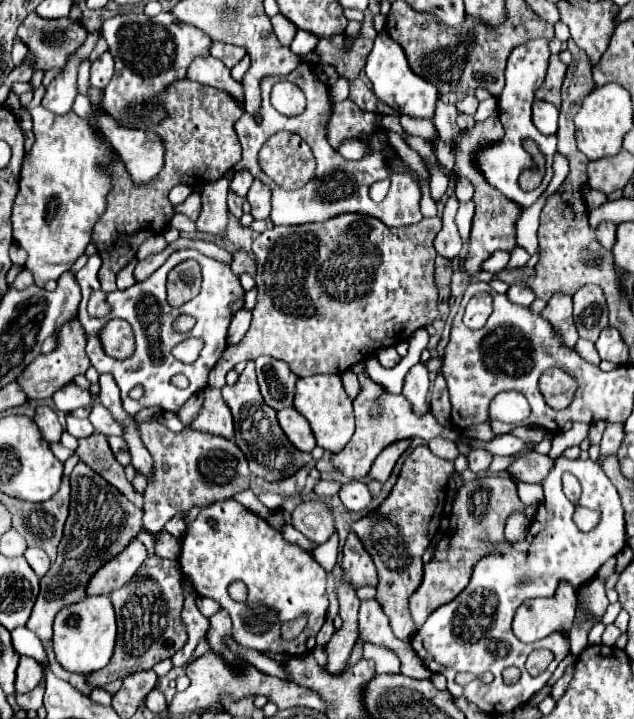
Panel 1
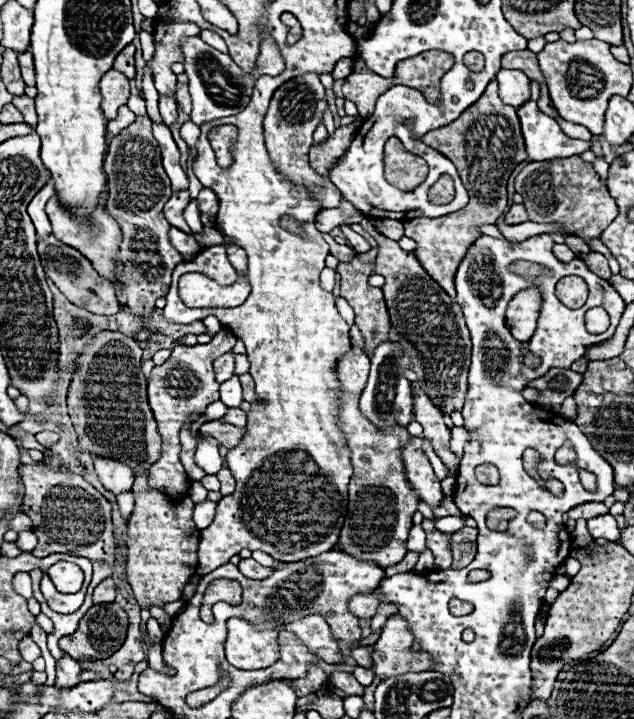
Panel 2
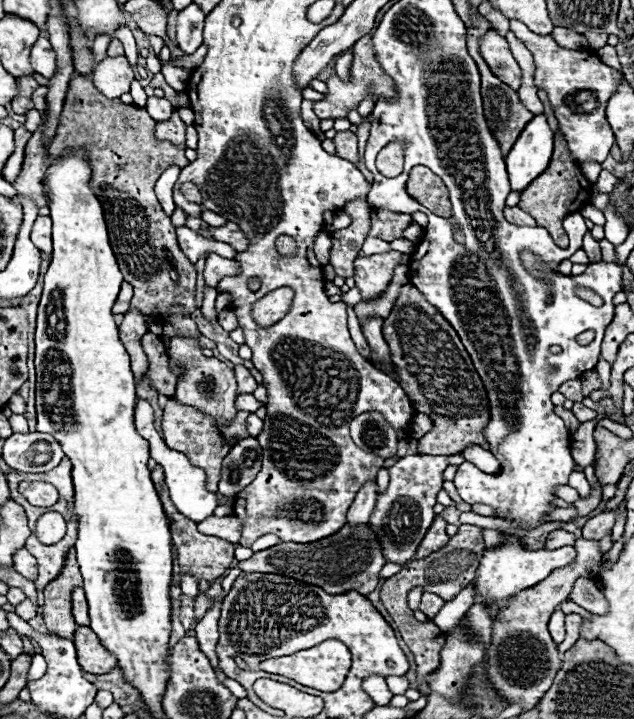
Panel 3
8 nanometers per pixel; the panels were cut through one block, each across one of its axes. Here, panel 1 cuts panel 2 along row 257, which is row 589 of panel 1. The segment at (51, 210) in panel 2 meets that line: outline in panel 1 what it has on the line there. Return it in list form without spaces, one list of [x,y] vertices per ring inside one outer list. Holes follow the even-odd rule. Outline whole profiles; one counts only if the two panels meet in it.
[[[134,538],[134,542],[130,542],[130,546],[122,550],[122,554],[116,554],[110,562],[106,562],[106,566],[102,566],[102,570],[98,570],[98,574],[94,574],[94,578],[90,578],[86,596],[110,594],[122,588],[136,574],[140,562],[146,560],[146,556],[146,546],[138,538]]]

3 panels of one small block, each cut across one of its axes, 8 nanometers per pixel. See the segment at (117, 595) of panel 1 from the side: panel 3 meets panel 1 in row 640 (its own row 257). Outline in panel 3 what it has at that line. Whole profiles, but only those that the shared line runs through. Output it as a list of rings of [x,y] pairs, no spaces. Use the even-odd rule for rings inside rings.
[[[74,76],[68,84],[64,108],[60,114],[60,126],[58,134],[52,140],[52,148],[56,156],[60,156],[66,150],[74,148],[84,148],[88,152],[90,166],[94,168],[94,180],[92,184],[98,184],[98,188],[106,188],[110,192],[110,224],[106,224],[110,232],[110,244],[116,256],[120,256],[120,270],[124,274],[124,280],[134,286],[134,296],[132,296],[132,306],[138,308],[144,316],[146,322],[150,324],[152,320],[164,320],[168,314],[168,308],[172,304],[184,306],[186,312],[196,310],[196,270],[190,260],[180,252],[178,242],[176,242],[176,232],[170,224],[170,218],[162,212],[156,196],[154,196],[154,184],[160,178],[160,174],[168,166],[178,166],[184,168],[190,164],[184,158],[184,148],[178,148],[170,142],[158,142],[154,138],[154,120],[148,116],[144,108],[136,108],[132,104],[124,104],[120,100],[110,100],[102,96],[90,78],[84,76]]]

